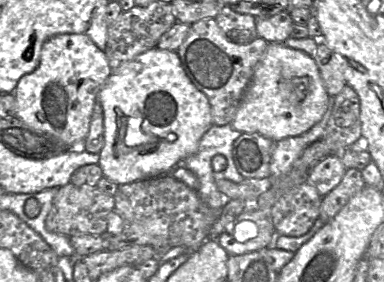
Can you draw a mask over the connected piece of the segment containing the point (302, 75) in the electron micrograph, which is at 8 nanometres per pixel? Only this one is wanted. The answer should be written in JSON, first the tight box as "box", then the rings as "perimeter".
{"box":[231,43,329,141],"perimeter":[[[269,43],[231,122],[241,133],[256,133],[279,141],[301,136],[320,121],[329,95],[314,58],[282,43]]]}

